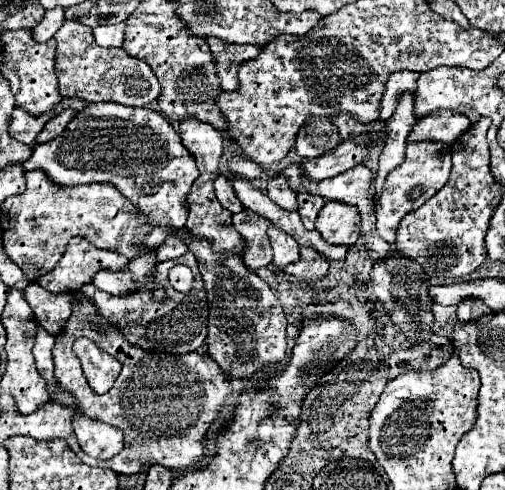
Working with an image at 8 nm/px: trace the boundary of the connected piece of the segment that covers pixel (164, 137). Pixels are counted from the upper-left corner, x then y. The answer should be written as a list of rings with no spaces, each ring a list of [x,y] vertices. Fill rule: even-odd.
[[[87,105],[81,113],[65,125],[65,131],[53,141],[39,143],[33,147],[33,155],[23,163],[25,169],[43,169],[51,181],[57,185],[81,185],[93,181],[109,181],[113,183],[125,197],[129,197],[149,221],[157,221],[157,225],[185,227],[187,221],[187,193],[197,175],[197,165],[185,147],[181,145],[179,133],[173,125],[157,111],[151,109],[129,109],[125,105]]]

